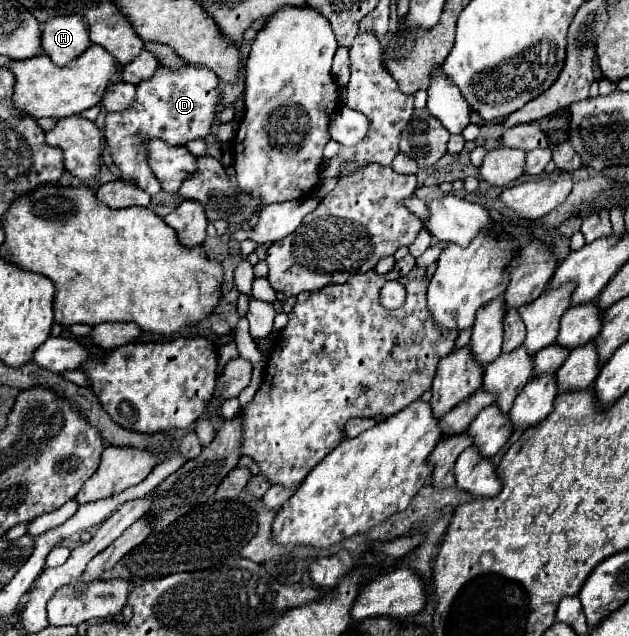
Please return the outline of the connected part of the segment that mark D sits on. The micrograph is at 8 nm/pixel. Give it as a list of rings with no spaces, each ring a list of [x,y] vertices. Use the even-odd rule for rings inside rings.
[[[160,66],[158,74],[154,74],[150,82],[138,84],[136,102],[130,110],[106,116],[104,138],[110,148],[112,162],[120,170],[122,182],[134,184],[150,196],[158,194],[160,182],[152,176],[146,164],[146,154],[140,148],[142,140],[160,138],[172,146],[182,146],[188,140],[204,138],[212,126],[218,104],[218,76],[212,70],[204,66],[188,66],[172,72],[166,66]]]

